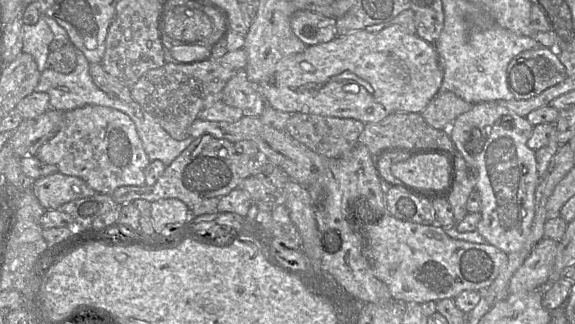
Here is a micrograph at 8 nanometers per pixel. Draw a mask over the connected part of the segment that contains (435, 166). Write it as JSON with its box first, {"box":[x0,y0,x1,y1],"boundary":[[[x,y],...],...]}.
{"box":[391,154,450,192],"boundary":[[[440,154],[392,161],[391,173],[403,186],[422,192],[441,192],[447,188],[450,178],[448,160]]]}

